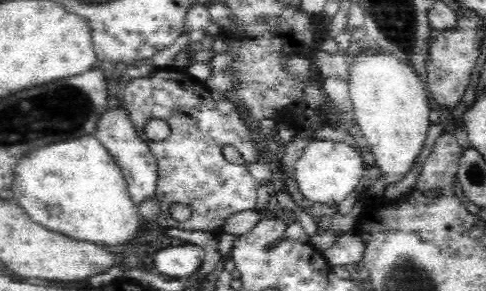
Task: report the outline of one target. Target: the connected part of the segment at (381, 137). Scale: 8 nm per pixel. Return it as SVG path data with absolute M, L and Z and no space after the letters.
M365 49L355 57L349 57L349 95L353 100L354 118L362 135L367 141L377 167L381 169L379 181L367 189L373 197L383 195L385 187L399 183L407 171L417 165L417 155L421 153L427 131L432 122L429 120L429 96L425 84L417 76L412 65L389 55L379 49Z

